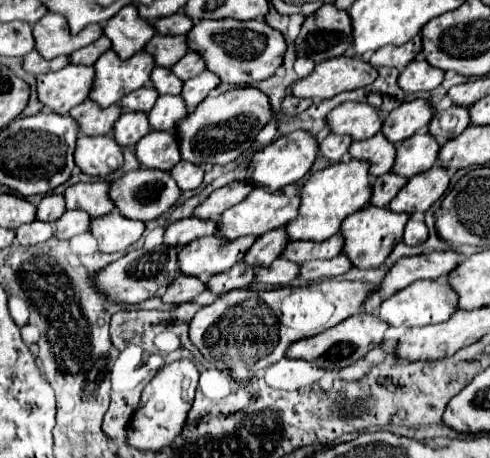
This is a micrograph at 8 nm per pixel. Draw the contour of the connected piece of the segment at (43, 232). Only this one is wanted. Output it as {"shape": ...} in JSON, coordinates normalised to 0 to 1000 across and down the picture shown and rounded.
{"shape":[[[65,483],[45,491],[33,504],[33,531],[57,535],[57,531],[90,531],[110,513],[110,491],[106,487],[86,487],[86,483]]]}

